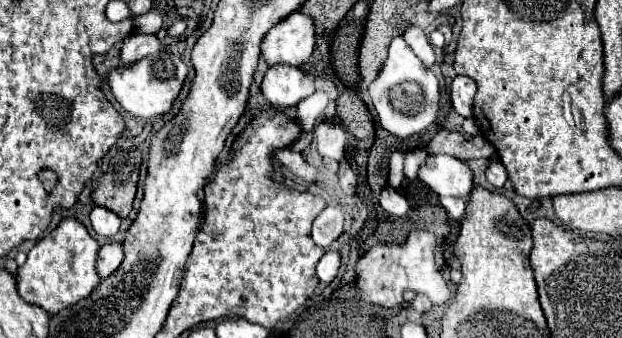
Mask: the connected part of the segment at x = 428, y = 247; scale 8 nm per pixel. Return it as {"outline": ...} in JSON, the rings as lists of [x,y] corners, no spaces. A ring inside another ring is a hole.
{"outline":[[[416,230],[406,236],[404,244],[384,244],[374,242],[368,252],[354,264],[356,284],[358,284],[358,298],[366,304],[378,304],[382,308],[404,308],[404,290],[414,290],[426,294],[432,302],[444,304],[450,298],[450,286],[438,272],[434,264],[434,246],[436,236],[428,230]]]}

